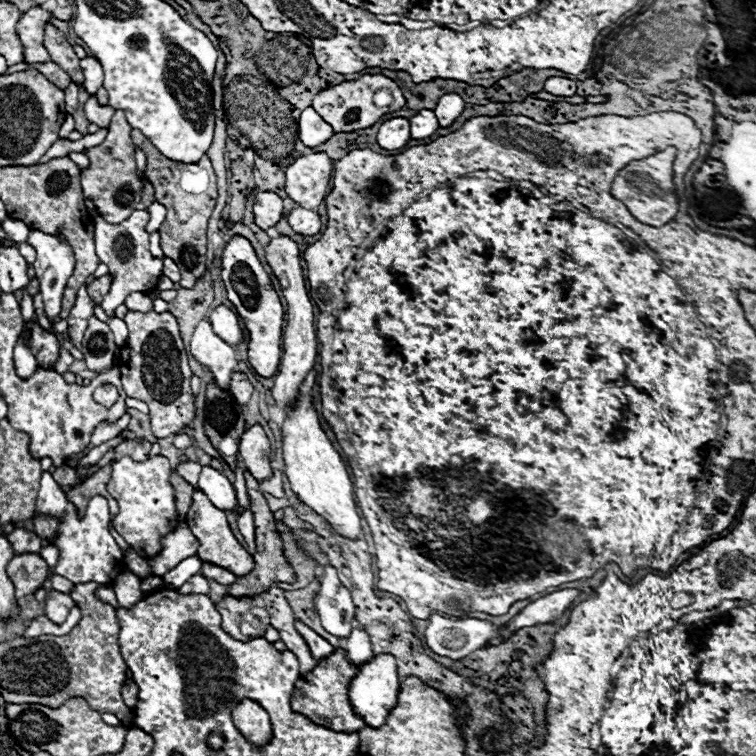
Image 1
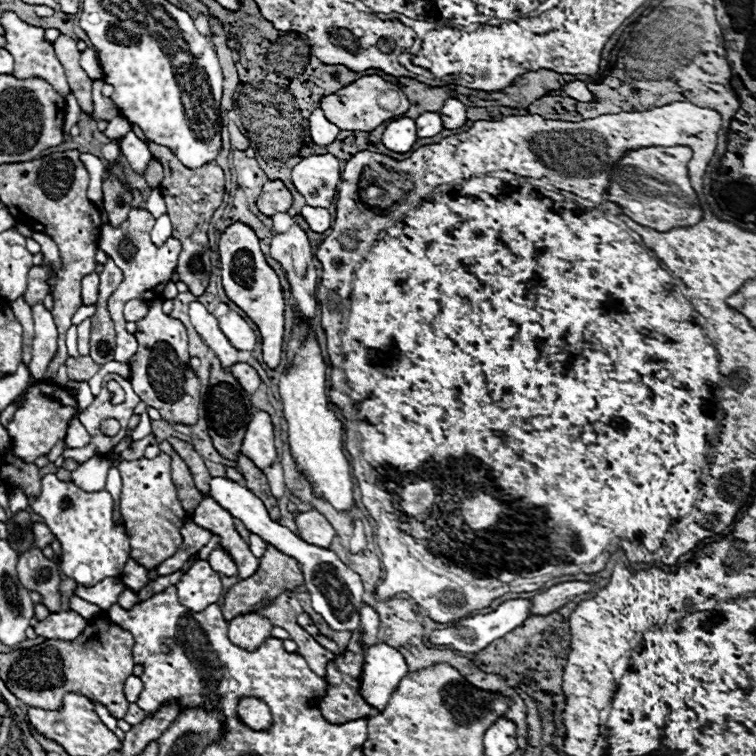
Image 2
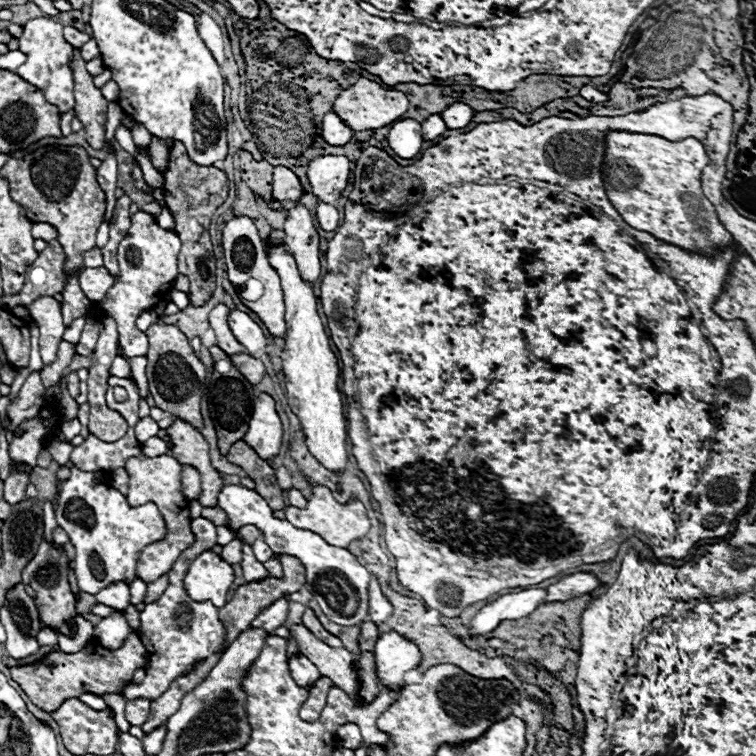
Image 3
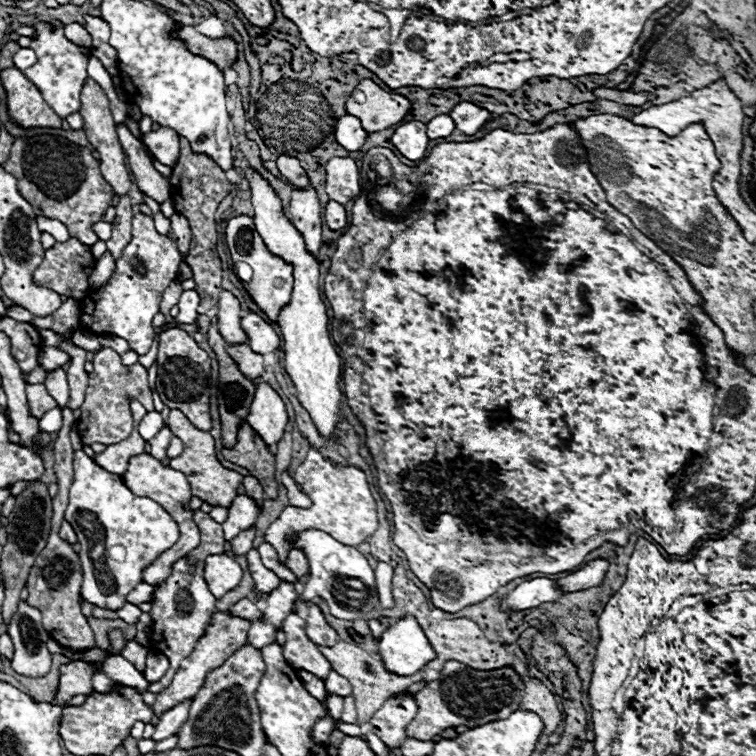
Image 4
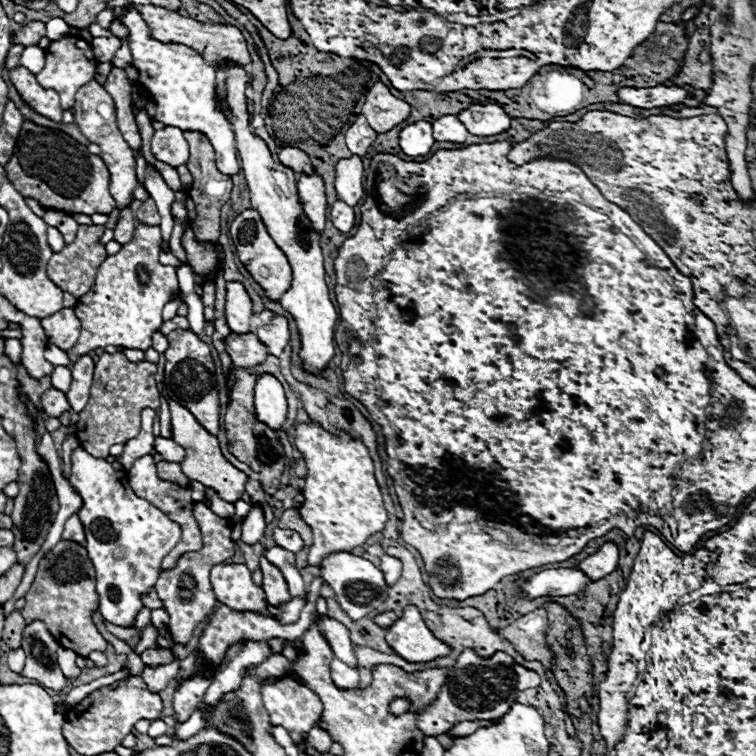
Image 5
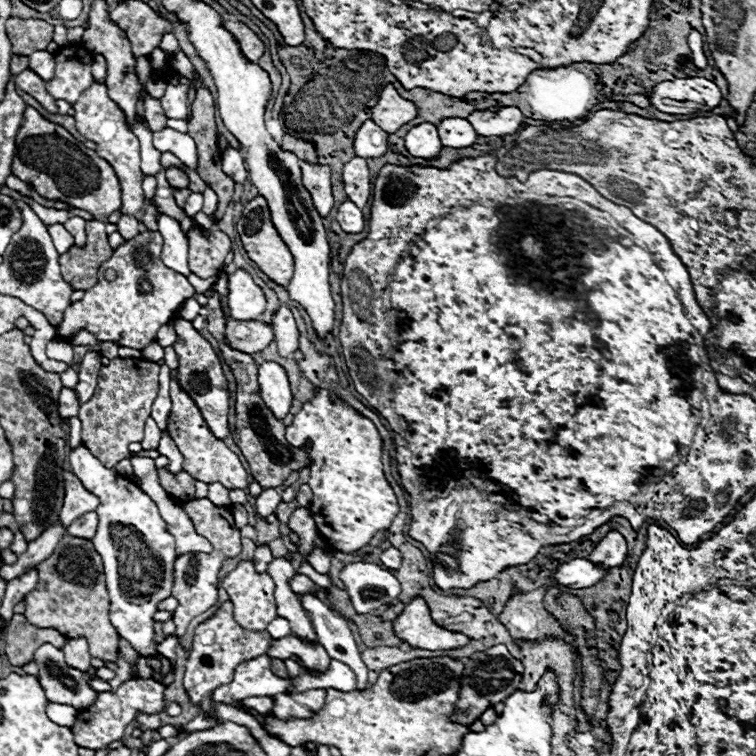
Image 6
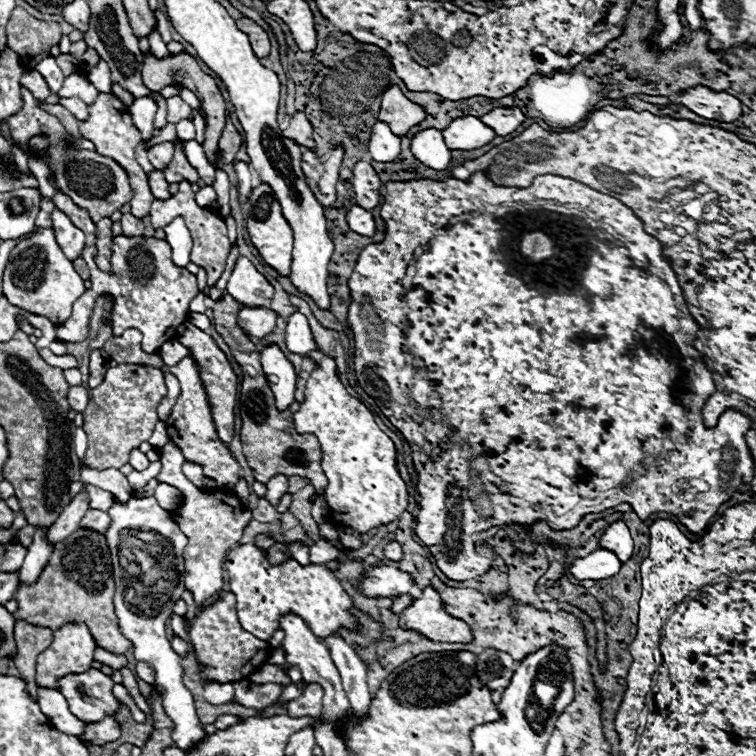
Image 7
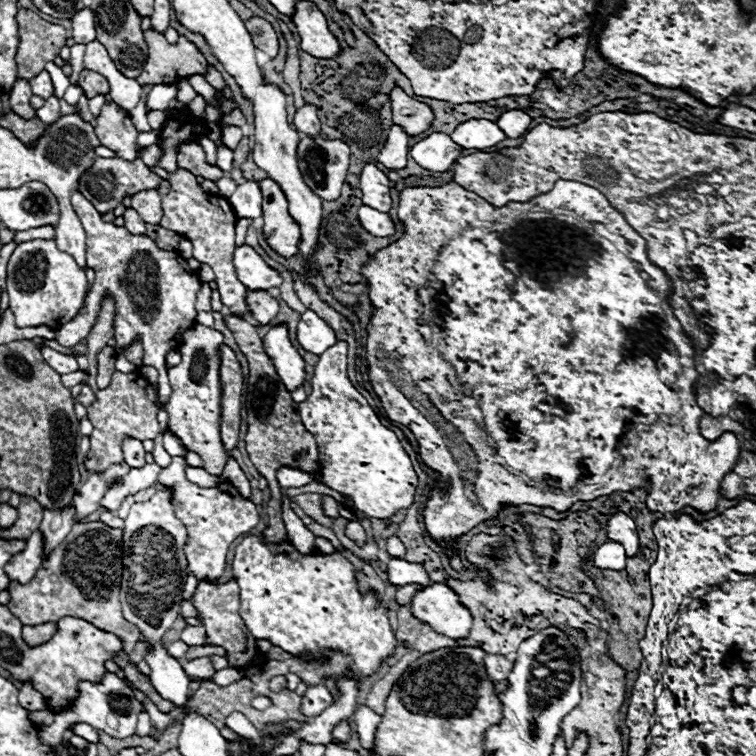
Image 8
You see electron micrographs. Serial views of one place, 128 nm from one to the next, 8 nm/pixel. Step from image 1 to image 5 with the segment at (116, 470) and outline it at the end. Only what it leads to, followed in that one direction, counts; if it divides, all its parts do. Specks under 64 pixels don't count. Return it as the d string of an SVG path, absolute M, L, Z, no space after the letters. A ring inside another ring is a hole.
M150 454L138 458L132 468L128 470L128 478L130 478L130 488L134 490L134 494L138 494L140 498L146 498L150 504L158 506L158 510L162 510L170 520L178 522L180 524L180 530L182 530L182 536L178 540L178 546L174 546L174 550L170 554L166 554L164 562L162 562L162 570L168 570L172 566L176 566L178 558L186 552L194 552L194 550L200 550L202 548L202 538L200 538L200 528L196 524L196 518L192 516L192 506L194 506L194 500L190 498L190 490L182 490L180 486L176 484L170 484L170 482L164 482L158 478L156 474L156 462Z

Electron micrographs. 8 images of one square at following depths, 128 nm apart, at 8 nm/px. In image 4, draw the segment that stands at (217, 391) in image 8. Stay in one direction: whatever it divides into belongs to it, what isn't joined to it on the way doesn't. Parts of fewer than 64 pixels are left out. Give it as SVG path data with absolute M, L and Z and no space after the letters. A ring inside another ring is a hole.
M170 410L170 418L168 418L168 426L172 430L174 436L178 436L184 444L184 452L178 458L170 460L170 466L174 466L174 470L182 470L182 474L186 474L190 486L192 486L192 494L202 498L204 502L208 502L210 506L224 506L228 508L230 502L236 498L238 494L238 486L242 484L242 474L224 468L218 458L216 458L216 448L214 448L214 438L210 436L210 432L202 432L198 430L180 410Z

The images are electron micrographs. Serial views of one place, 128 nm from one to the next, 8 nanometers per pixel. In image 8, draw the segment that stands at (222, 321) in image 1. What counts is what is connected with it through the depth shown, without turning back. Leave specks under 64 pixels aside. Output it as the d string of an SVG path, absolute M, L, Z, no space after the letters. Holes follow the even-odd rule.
M306 310L298 322L298 342L304 350L312 354L322 354L338 340L330 324L326 324L316 312Z

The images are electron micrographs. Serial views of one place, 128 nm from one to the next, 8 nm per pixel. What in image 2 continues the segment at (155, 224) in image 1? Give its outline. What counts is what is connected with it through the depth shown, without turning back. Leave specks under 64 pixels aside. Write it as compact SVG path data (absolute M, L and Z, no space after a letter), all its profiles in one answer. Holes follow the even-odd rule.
M158 188L150 194L150 198L146 200L144 208L146 208L146 210L150 210L156 218L158 218L158 216L162 216L162 214L166 214L166 204L164 204L164 198L162 198L162 194L160 194L160 190L158 190Z

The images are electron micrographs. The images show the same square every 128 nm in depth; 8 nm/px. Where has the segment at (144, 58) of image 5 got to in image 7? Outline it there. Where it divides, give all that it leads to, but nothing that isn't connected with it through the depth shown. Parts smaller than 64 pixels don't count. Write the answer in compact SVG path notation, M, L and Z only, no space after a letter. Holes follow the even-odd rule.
M172 96L172 98L166 98L166 106L168 106L168 122L172 122L172 124L176 124L176 122L180 122L180 120L184 120L184 118L188 118L190 116L190 106L180 98L180 96ZM244 162L236 164L236 174L238 174L238 196L248 198L252 194L252 174L250 174L250 166L246 166Z

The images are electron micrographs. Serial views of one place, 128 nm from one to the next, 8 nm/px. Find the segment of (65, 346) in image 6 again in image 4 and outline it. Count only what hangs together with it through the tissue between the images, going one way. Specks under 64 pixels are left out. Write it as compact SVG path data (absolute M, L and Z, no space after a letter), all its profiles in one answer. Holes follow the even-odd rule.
M43 346L38 356L39 364L48 372L62 367L69 360L66 352L53 346Z

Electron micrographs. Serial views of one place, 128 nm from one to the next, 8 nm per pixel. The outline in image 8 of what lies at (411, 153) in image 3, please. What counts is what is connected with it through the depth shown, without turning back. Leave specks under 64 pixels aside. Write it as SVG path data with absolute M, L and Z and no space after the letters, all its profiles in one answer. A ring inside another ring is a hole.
M436 132L436 134L430 134L428 138L420 140L418 144L414 144L410 148L410 156L424 170L446 172L458 160L458 156L460 156L462 150L464 148L458 146L456 142L452 142L452 138L448 134Z

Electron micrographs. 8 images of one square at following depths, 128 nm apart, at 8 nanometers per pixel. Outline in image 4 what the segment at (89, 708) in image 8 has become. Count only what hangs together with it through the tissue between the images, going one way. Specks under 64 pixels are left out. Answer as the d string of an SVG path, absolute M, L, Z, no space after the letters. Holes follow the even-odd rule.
M20 602L12 620L8 634L14 644L14 672L30 678L46 676L52 668L52 654L46 646L50 634L42 626L40 610Z

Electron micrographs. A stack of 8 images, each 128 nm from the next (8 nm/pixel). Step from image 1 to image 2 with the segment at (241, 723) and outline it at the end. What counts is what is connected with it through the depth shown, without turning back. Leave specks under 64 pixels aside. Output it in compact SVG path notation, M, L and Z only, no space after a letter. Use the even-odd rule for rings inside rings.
M242 698L238 704L238 716L252 730L264 730L272 724L268 706L258 698Z

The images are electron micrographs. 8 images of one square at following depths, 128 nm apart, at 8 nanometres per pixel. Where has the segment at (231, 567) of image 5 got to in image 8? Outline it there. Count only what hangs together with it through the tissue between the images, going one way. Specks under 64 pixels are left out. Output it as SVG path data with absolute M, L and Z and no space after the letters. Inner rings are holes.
M262 534L246 536L236 548L232 572L240 584L240 616L244 618L248 630L254 634L256 640L268 640L274 646L280 646L282 650L290 652L292 656L324 658L326 652L332 652L332 650L338 650L338 652L350 656L348 668L352 670L354 678L346 678L344 674L340 674L340 678L338 678L340 694L336 698L336 704L330 706L328 710L324 710L320 716L314 716L308 724L304 724L296 732L298 738L304 738L312 744L328 744L332 740L334 726L342 720L348 720L352 716L352 712L356 710L360 678L376 674L380 664L388 656L392 656L398 646L398 640L392 630L386 608L382 608L378 604L374 590L360 594L354 566L340 552L326 554L326 556L320 552L312 552L312 554L304 556L288 540L276 542L276 544L266 544Z

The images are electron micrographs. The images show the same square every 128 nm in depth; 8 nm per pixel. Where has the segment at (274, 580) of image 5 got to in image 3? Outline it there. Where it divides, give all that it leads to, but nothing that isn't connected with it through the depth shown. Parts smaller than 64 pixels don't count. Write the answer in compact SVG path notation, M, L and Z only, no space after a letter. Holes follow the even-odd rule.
M248 544L242 546L242 570L244 570L244 578L246 582L260 582L264 578L268 578L268 570L262 566L262 562L256 560L256 556L252 554L252 548Z

